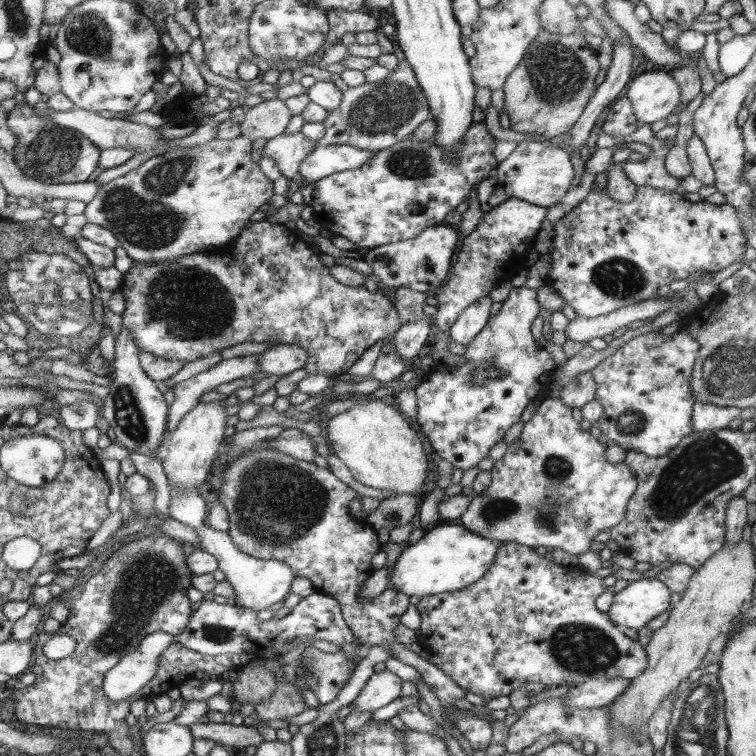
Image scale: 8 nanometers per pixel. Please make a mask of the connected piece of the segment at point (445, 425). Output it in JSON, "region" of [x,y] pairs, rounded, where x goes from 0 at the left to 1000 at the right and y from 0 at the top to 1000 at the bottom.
{"region":[[[694,377],[675,385],[672,394],[664,401],[661,411],[648,419],[640,435],[616,455],[612,472],[616,479],[610,484],[578,480],[573,489],[562,496],[548,513],[552,524],[550,558],[575,595],[579,606],[593,608],[608,622],[619,622],[632,616],[640,606],[647,604],[648,594],[665,582],[669,570],[683,561],[698,537],[725,508],[722,500],[733,497],[735,481],[728,468],[706,455],[702,431],[712,419],[714,402],[709,382]]]}

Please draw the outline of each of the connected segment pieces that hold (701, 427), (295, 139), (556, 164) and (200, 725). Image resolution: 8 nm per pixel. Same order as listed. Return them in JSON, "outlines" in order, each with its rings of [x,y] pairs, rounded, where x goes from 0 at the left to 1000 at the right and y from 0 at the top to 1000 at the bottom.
{"outlines":[[[[921,530],[918,562],[923,571],[963,566],[968,556],[979,552],[980,540],[952,538]]],[[[398,175],[373,177],[352,188],[345,206],[361,209],[370,228],[378,235],[386,237],[399,225],[401,213],[421,190],[421,187],[409,185]]],[[[690,187],[668,212],[660,214],[656,222],[657,247],[664,249],[676,262],[693,265],[708,272],[728,275],[738,272],[743,262],[753,250],[757,249],[757,235],[759,235],[759,220],[754,213],[754,204],[742,194],[724,190],[720,193],[712,187]]],[[[267,952],[250,960],[258,975],[275,976],[280,981],[300,984],[321,992],[327,987],[339,988],[349,980],[340,962],[325,962],[324,959],[310,959],[307,956],[269,956]]]]}

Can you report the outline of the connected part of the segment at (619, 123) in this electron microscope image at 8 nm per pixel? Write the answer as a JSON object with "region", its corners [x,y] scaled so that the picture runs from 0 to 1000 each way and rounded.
{"region":[[[823,127],[807,140],[796,173],[812,181],[827,181],[843,172],[843,159],[835,134],[828,127]]]}

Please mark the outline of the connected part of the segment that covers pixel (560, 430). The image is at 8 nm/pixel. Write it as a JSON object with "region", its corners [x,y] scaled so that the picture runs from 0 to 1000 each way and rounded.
{"region":[[[733,521],[731,525],[726,524],[720,526],[704,553],[692,563],[685,582],[672,589],[671,597],[659,610],[657,618],[648,622],[648,643],[638,651],[630,651],[616,677],[612,677],[611,683],[607,683],[608,693],[614,694],[614,698],[624,701],[624,705],[634,705],[635,710],[643,710],[653,717],[677,717],[696,724],[709,725],[718,722],[724,724],[725,728],[731,726],[735,730],[750,730],[753,734],[762,737],[770,731],[779,730],[780,722],[783,722],[784,718],[783,713],[791,705],[804,702],[807,698],[813,698],[825,688],[829,676],[829,664],[841,651],[844,640],[840,626],[833,622],[833,618],[828,612],[819,611],[810,614],[810,611],[802,608],[802,601],[799,601],[799,598],[802,598],[802,585],[796,587],[791,579],[786,579],[786,577],[780,574],[780,569],[775,571],[775,569],[767,566],[767,561],[765,561],[765,558],[759,556],[759,550],[757,550],[755,537],[743,532],[743,528],[737,521]]]}

